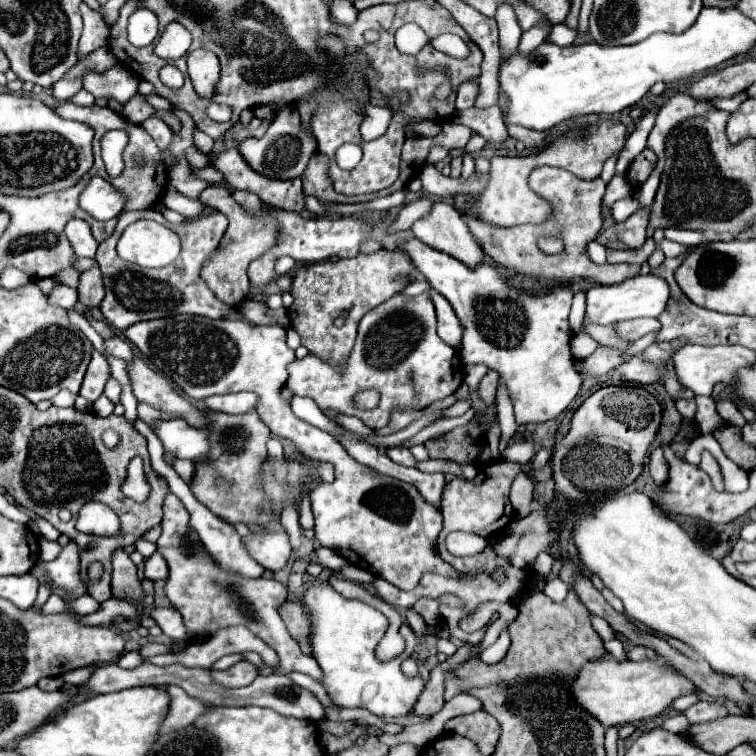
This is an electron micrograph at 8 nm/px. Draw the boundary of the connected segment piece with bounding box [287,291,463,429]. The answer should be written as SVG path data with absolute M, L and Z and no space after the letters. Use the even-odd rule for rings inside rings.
M429 291L417 297L395 295L361 319L355 347L343 367L323 363L321 357L309 353L289 365L287 387L295 395L311 397L321 409L331 407L345 415L359 417L371 429L389 423L389 411L395 403L421 411L455 393L463 383L463 369L453 361L457 351L437 337L435 321L435 307ZM361 389L377 389L381 393L381 401L373 411L349 411L349 401Z

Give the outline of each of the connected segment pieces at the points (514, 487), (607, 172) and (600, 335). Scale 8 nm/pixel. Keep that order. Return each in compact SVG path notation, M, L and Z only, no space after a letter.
M521 472L516 476L510 488L509 500L519 518L526 517L532 512L533 490L534 482L527 474Z
M619 152L616 153L614 156L612 156L611 158L609 158L603 166L603 170L602 173L600 175L600 178L606 183L608 184L609 181L613 178L613 176L615 175L615 165L617 162L619 156Z
M593 325L593 329L589 329L589 335L599 343L599 345L609 345L615 349L625 349L627 341L617 341L617 337L613 337L613 325L609 325L609 329L601 327L601 325Z

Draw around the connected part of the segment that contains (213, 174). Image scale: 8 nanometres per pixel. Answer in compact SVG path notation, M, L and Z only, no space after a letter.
M205 167L205 169L193 169L193 175L197 179L203 179L207 183L221 183L223 177L213 169L213 167Z

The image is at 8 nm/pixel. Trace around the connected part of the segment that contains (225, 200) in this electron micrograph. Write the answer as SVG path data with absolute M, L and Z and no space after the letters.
M209 185L199 195L199 199L207 207L225 213L225 217L229 219L229 231L225 231L225 235L219 241L219 247L215 249L215 253L203 263L203 267L201 267L201 279L219 297L219 301L223 301L229 307L235 307L249 293L247 265L255 257L261 257L261 253L265 253L265 249L269 249L269 245L273 245L273 241L275 241L273 221L257 221L255 217L249 217L249 213L245 213L241 209L241 205L237 205L233 201L231 191L227 191L227 187L223 187L223 185Z

